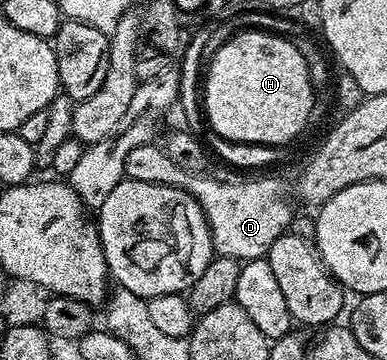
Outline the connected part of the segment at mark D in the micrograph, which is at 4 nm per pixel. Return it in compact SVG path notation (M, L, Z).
M156 143L134 147L126 155L124 172L133 181L178 187L195 197L208 217L212 248L217 257L229 257L241 263L259 261L267 258L274 239L289 232L292 205L283 183L276 177L260 177L257 181L219 181L204 173L182 171L182 167L177 167L170 155Z

